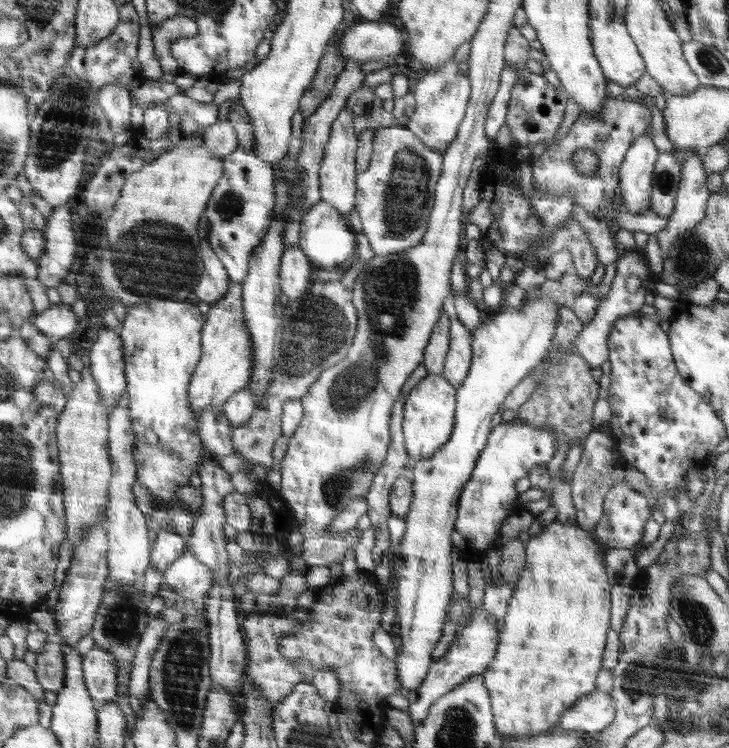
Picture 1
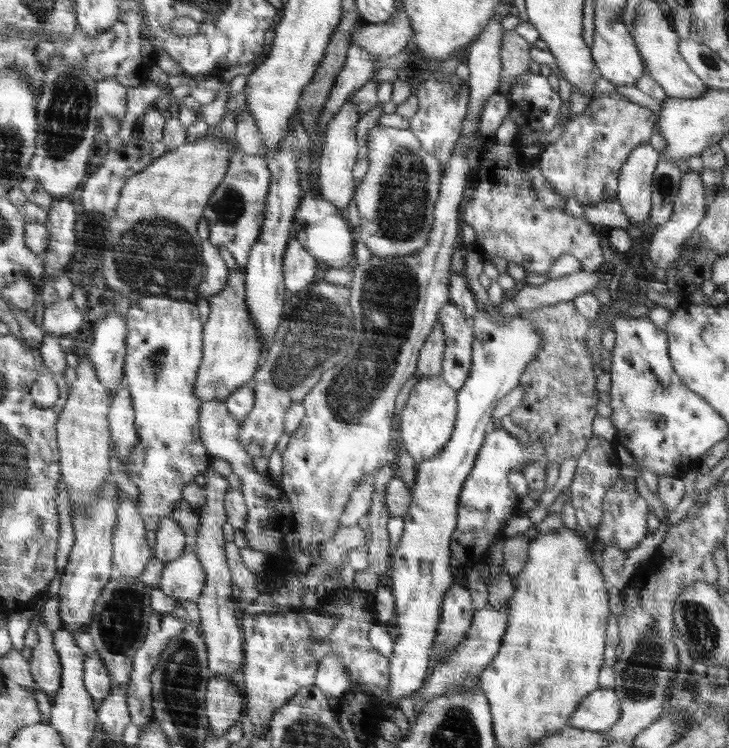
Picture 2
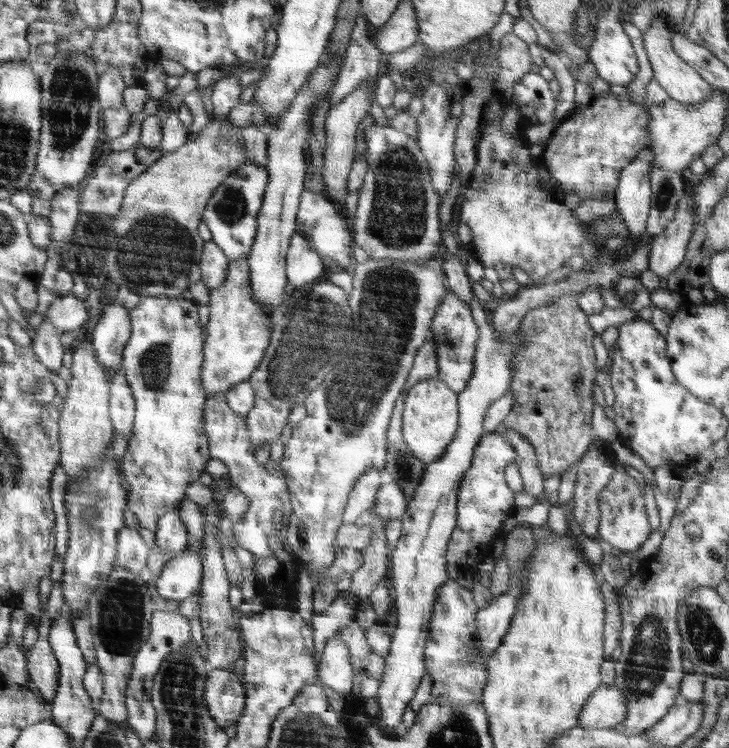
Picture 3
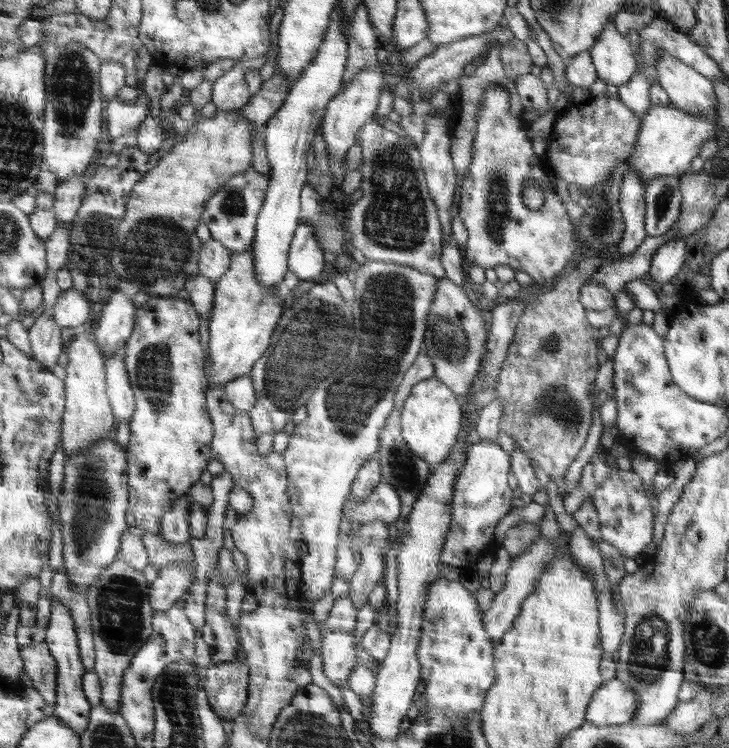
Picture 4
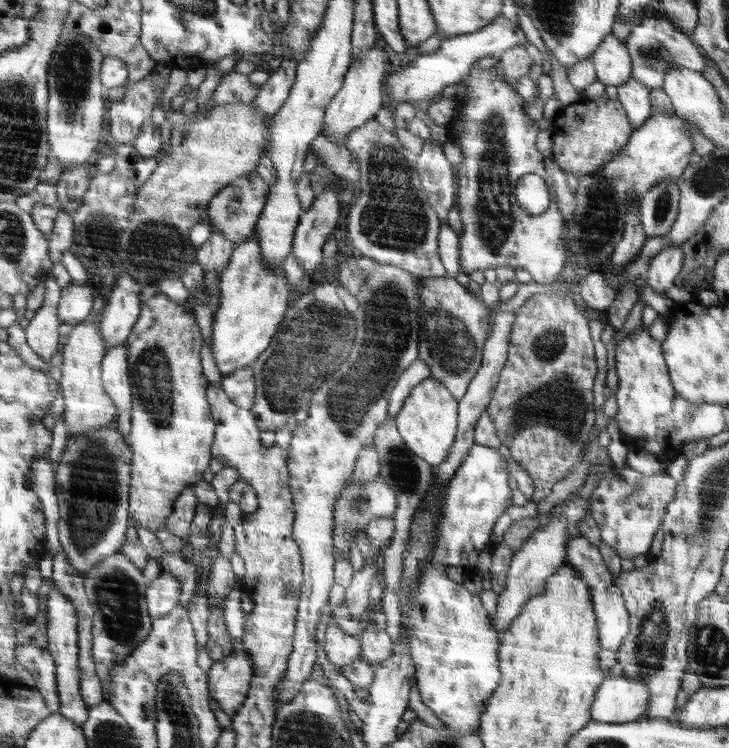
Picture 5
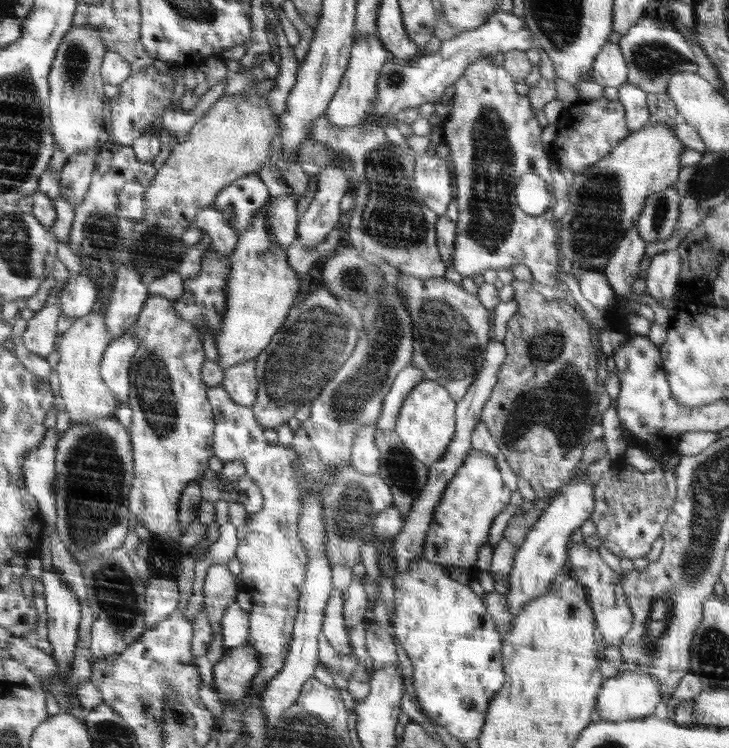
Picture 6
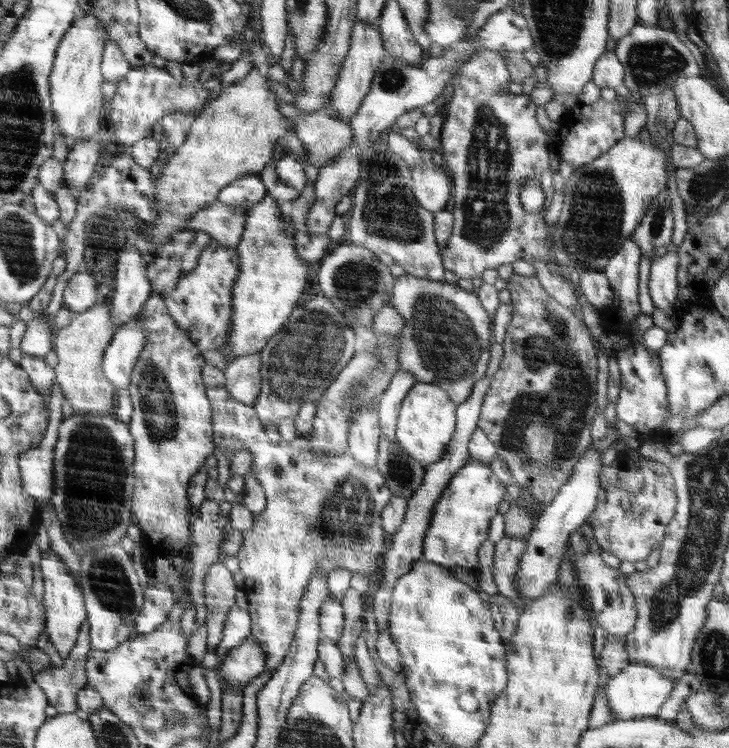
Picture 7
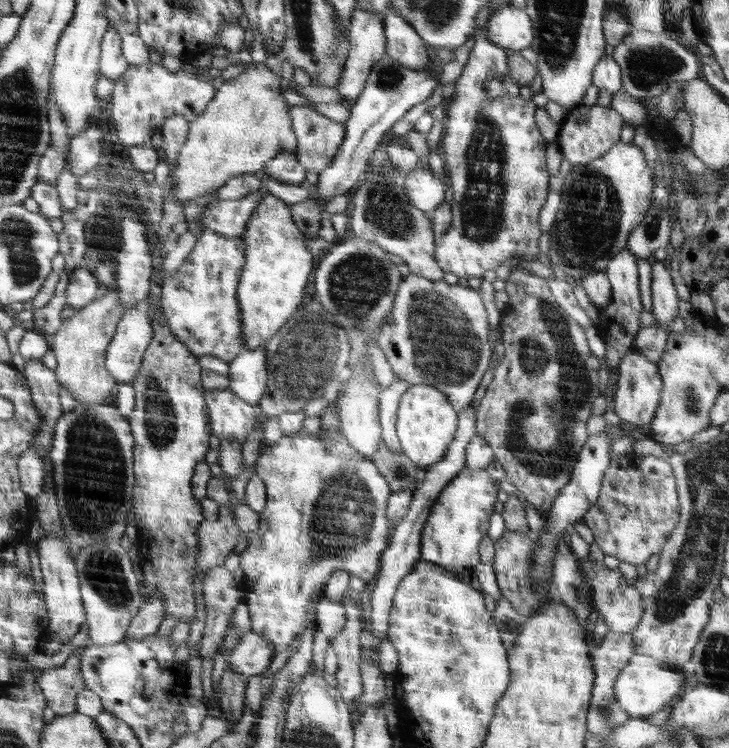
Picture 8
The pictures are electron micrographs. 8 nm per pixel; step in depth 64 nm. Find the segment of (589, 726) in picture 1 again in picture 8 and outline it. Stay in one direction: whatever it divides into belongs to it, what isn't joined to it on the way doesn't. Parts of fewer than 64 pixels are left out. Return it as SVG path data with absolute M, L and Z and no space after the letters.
M634 655L629 663L619 672L614 683L614 696L629 718L643 718L660 712L672 699L682 694L687 676L686 672L670 663L660 662L648 655Z

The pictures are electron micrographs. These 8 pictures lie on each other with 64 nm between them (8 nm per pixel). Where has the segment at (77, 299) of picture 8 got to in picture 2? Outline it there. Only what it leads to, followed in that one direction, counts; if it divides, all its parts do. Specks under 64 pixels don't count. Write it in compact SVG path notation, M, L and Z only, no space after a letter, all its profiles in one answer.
M62 300L50 305L44 314L42 326L56 336L70 336L84 324L84 312L74 300Z

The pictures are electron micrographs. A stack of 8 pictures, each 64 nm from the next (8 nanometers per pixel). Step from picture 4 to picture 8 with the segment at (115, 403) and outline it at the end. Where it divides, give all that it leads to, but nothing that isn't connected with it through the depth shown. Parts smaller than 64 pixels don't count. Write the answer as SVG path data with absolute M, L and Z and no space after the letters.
M143 306L128 308L107 350L107 369L116 382L131 382L138 374L142 356L152 341L152 332Z

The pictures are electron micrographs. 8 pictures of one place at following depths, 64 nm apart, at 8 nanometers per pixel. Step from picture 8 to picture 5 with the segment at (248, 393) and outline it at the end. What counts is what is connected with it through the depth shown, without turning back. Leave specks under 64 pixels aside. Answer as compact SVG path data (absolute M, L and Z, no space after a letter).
M252 367L238 369L221 379L221 387L225 390L228 398L245 410L251 410L255 401L256 385Z

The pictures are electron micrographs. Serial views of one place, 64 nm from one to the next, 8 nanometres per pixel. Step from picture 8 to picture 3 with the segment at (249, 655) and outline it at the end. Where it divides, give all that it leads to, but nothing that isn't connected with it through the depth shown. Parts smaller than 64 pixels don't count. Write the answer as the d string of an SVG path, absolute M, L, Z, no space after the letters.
M215 668L207 672L204 700L209 715L218 726L225 728L235 724L244 710L242 678L234 674L234 668Z

